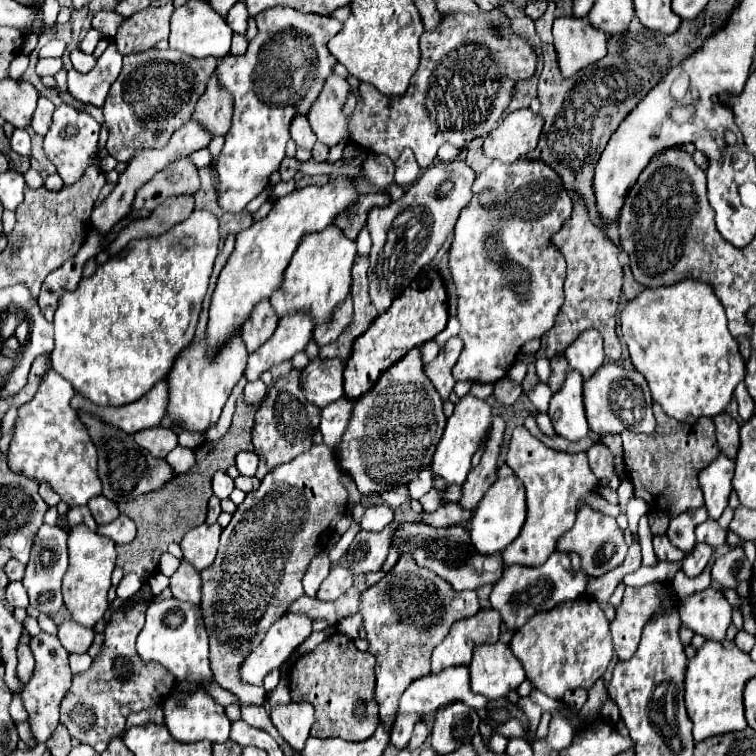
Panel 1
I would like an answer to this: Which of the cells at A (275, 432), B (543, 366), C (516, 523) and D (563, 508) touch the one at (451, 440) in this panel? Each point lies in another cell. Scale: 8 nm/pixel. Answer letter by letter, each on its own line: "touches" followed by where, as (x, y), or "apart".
A: apart
B: apart
C: apart
D: apart

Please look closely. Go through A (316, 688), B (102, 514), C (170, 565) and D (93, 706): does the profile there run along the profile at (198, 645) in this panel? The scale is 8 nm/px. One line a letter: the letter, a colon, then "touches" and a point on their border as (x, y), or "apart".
A: apart
B: apart
C: apart
D: touches (149, 660)

